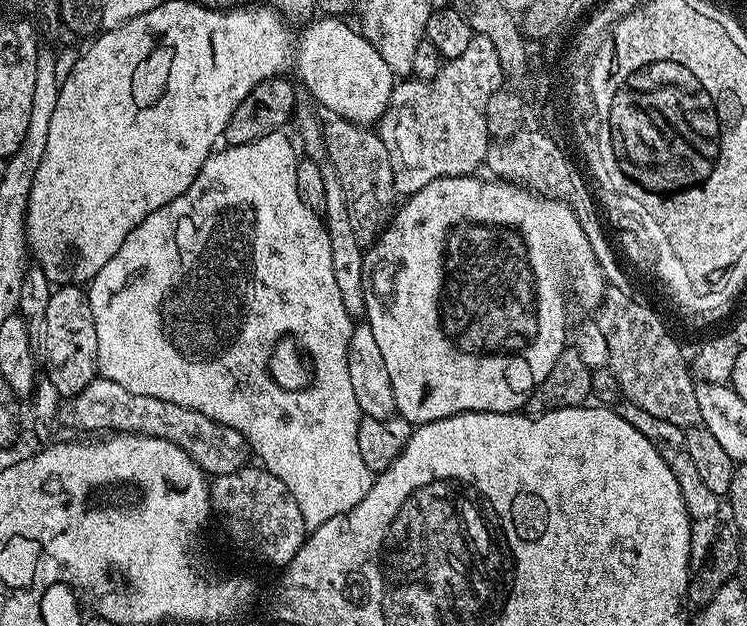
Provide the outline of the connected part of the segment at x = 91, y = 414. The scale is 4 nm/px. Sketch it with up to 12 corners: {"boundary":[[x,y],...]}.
{"boundary":[[101,375],[61,399],[84,434],[166,438],[212,478],[250,464],[238,430]]}

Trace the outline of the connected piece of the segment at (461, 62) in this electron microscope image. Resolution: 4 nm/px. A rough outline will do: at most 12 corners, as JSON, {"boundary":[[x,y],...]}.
{"boundary":[[498,44],[393,87],[378,131],[410,197],[489,159]]}

